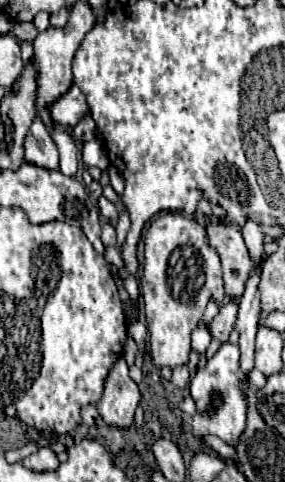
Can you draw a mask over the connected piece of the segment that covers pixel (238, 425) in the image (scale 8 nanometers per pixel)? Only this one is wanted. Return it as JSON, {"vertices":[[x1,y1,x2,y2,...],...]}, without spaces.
{"vertices":[[226,342,196,372,196,376,190,382,190,394,198,408,198,414,192,420,192,432,196,438,202,438,204,434,216,434,224,442,236,444,246,424,246,400,242,392,242,382,244,382,244,374,240,372,240,350,238,346]]}

